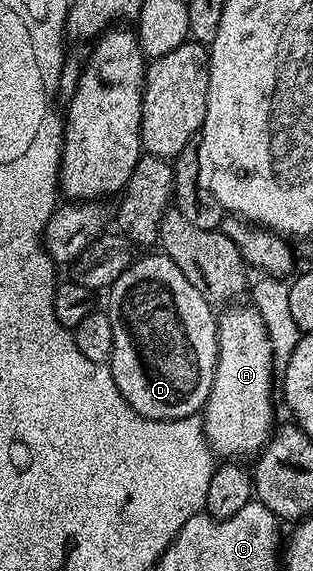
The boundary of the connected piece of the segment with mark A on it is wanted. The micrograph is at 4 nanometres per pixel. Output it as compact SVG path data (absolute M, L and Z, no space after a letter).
M233 304L228 307L229 310L224 315L223 313L217 320L217 367L215 368L215 376L211 384L211 392L207 396L203 407L203 425L205 428L205 439L209 442L209 449L214 455L221 460L245 460L248 454L257 456L261 453L262 448L269 442L269 436L275 429L275 421L273 422L273 390L275 394L275 378L273 382L273 369L275 363L273 361L273 345L269 339L269 329L265 326L263 316L259 316L256 306L246 304L246 306L237 306L241 304Z

